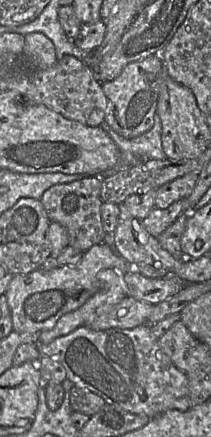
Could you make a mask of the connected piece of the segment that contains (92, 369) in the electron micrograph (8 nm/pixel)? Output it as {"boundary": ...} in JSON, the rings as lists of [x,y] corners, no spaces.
{"boundary":[[[143,324],[133,329],[95,331],[81,326],[48,344],[39,344],[41,356],[57,359],[74,386],[100,396],[105,404],[149,418],[166,411],[190,409],[188,381],[164,354],[151,331]]]}

